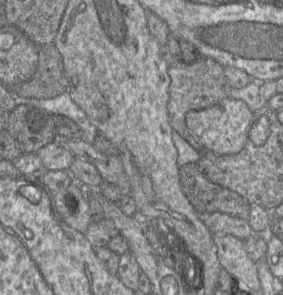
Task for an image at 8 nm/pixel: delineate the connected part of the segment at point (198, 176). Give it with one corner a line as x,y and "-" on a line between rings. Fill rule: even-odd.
197,162
179,167
182,190
197,212
221,212
247,219
251,204
238,193
207,179

